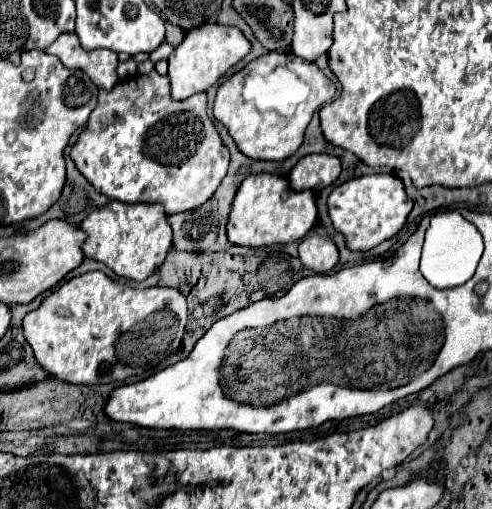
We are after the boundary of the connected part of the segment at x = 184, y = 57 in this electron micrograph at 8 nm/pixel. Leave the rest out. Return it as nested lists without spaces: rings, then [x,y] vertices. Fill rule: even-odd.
[[[204,24],[198,30],[186,32],[182,44],[168,58],[172,98],[184,100],[196,92],[206,92],[218,78],[222,78],[234,64],[238,64],[250,52],[250,48],[252,48],[250,40],[234,26]]]

